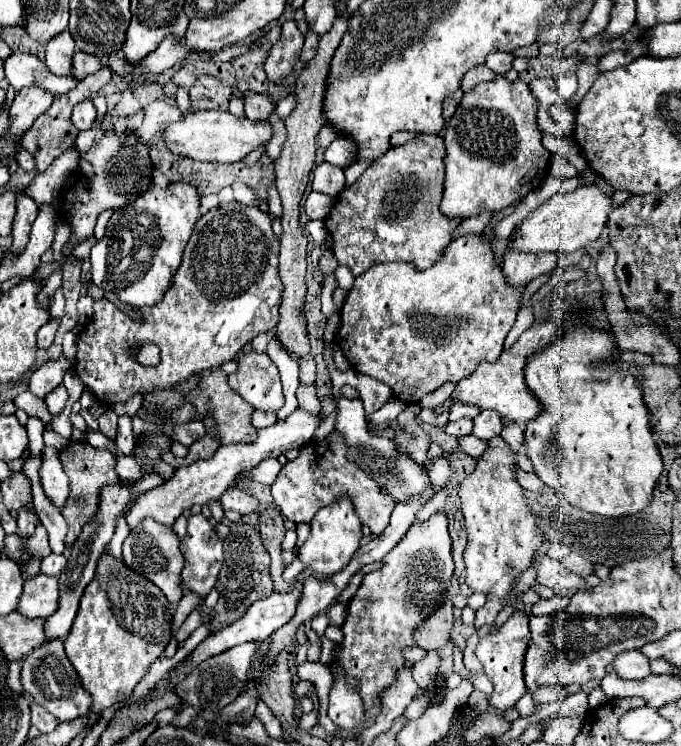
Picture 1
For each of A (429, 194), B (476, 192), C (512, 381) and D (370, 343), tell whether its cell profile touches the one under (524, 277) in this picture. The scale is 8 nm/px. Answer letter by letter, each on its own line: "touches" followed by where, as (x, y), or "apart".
A: apart
B: apart
C: apart
D: touches (508, 283)

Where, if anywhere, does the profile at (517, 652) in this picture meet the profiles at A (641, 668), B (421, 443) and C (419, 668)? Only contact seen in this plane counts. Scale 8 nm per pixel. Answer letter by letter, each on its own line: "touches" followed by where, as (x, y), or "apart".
A: apart
B: apart
C: apart

